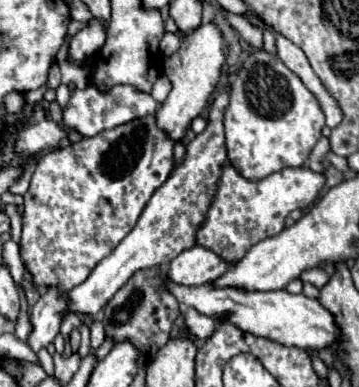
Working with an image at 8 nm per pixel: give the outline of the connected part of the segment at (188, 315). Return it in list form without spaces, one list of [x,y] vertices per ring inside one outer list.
[[[189,307],[183,311],[183,317],[185,317],[187,335],[195,339],[209,339],[217,323],[225,321],[225,317],[205,317],[203,313],[197,313],[195,309],[189,309]]]

